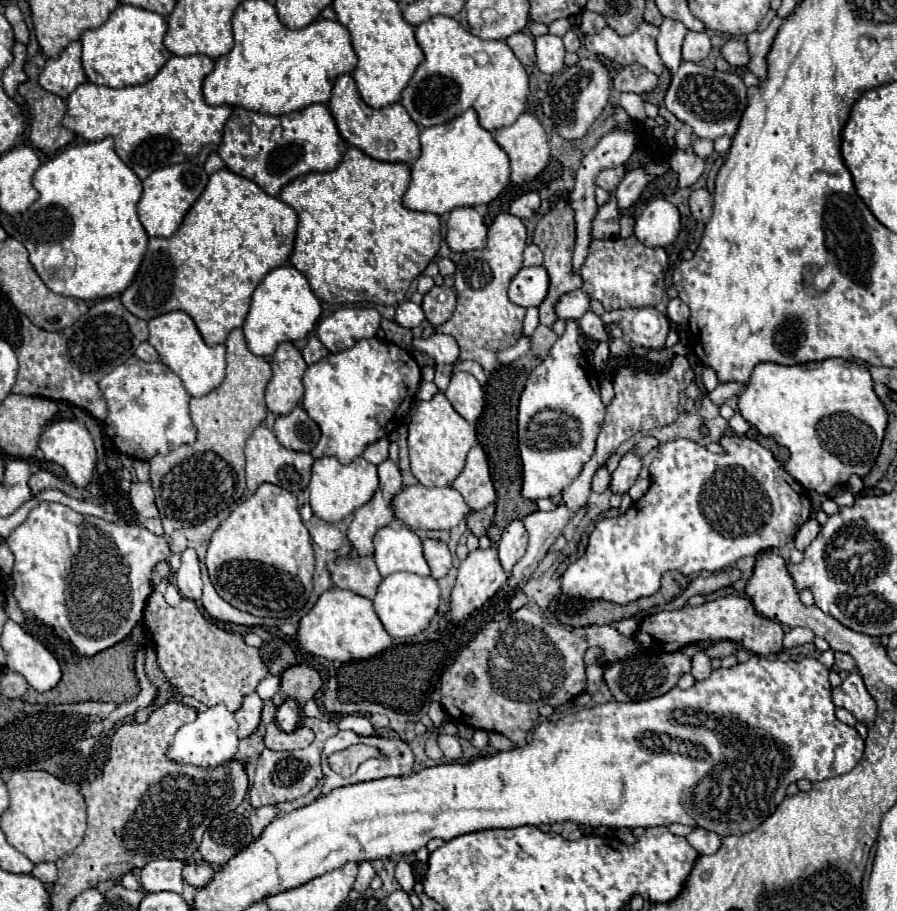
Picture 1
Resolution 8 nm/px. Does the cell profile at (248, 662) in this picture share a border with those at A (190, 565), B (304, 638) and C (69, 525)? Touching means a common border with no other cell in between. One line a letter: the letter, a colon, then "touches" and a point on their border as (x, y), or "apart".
A: touches (189, 598)
B: apart
C: touches (146, 602)

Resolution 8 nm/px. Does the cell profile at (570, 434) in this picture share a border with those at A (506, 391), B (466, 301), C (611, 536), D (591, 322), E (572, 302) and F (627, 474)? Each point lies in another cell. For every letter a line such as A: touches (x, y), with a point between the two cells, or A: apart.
A: touches (517, 443)
B: apart
C: apart
D: touches (579, 328)
E: touches (572, 318)
F: apart

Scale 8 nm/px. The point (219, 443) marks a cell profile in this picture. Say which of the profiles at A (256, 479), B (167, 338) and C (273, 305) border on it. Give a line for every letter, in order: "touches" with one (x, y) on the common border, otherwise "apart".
A: touches (244, 456)
B: touches (223, 377)
C: touches (248, 348)

